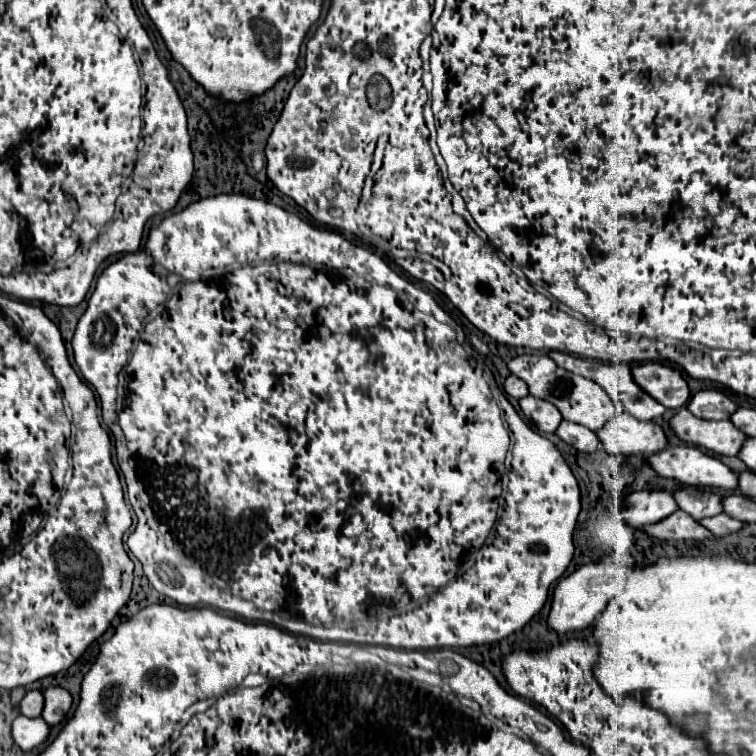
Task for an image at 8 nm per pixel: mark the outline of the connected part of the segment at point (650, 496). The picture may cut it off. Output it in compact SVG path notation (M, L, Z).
M655 489L655 491L631 491L623 499L623 517L627 525L633 529L639 529L641 525L657 523L671 513L675 513L679 507L669 491Z

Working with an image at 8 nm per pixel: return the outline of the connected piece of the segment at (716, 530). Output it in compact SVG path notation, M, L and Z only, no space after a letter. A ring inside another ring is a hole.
M715 515L715 517L705 517L699 521L707 531L711 531L715 537L723 537L723 535L729 535L733 531L739 531L743 527L741 521L737 519L731 519L729 515Z

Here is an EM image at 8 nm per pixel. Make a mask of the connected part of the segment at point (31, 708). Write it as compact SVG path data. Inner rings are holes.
M29 691L29 693L25 693L25 697L19 703L19 709L21 709L21 715L25 715L25 717L39 717L41 711L43 711L41 691Z

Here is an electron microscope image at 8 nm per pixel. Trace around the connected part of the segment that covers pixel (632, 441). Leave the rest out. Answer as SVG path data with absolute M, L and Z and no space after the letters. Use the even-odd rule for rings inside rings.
M613 417L597 437L609 455L653 455L667 445L663 429L653 421L639 421L635 417Z

